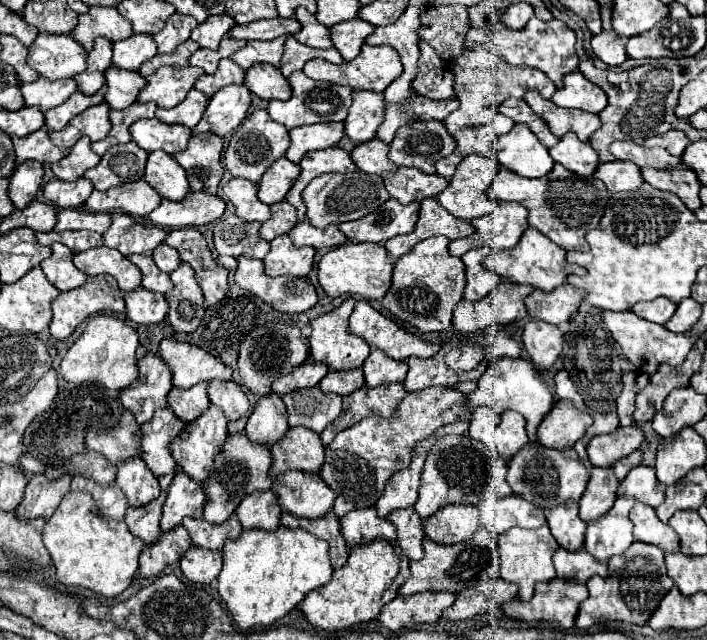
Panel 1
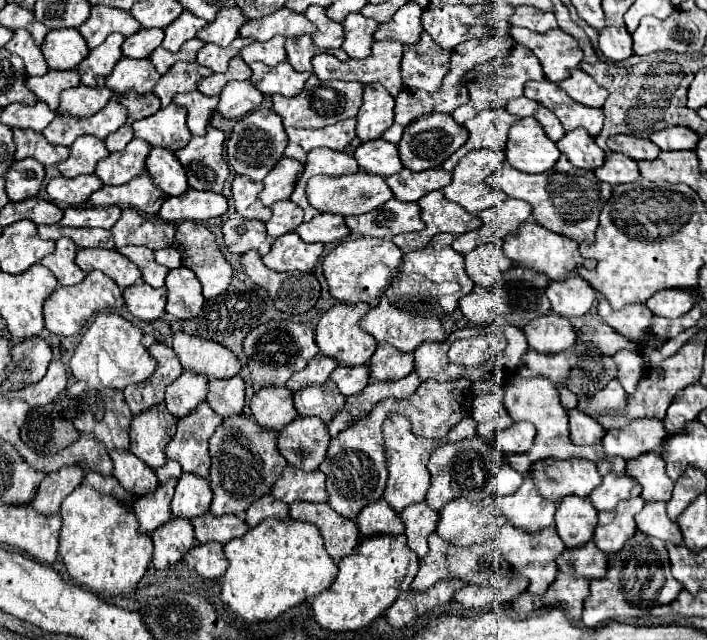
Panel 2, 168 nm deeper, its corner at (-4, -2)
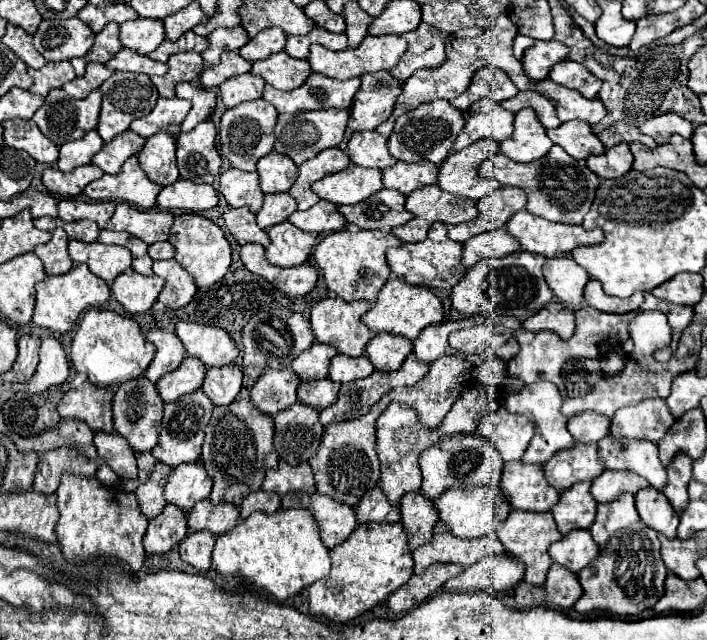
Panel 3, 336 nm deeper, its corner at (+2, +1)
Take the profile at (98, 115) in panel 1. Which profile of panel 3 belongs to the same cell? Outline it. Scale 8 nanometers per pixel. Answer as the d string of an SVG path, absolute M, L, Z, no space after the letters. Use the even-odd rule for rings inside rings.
M52 89L46 97L44 107L40 107L32 121L40 127L40 131L62 145L72 139L84 137L88 131L96 129L102 107L100 91L90 93L86 99L72 99L62 89Z

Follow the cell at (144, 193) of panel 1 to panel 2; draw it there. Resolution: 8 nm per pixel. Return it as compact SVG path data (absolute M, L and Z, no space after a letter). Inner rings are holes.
M144 170L138 178L122 184L122 186L102 186L90 196L94 206L118 206L118 208L134 208L144 214L158 214L166 194L154 186L150 174Z

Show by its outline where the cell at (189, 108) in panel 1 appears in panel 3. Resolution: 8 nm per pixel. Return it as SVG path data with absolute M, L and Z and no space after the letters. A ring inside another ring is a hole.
M178 83L176 85L176 95L182 97L182 99L188 99L192 103L192 109L190 113L186 115L184 123L182 123L182 131L188 133L192 131L198 123L206 121L212 111L214 111L214 105L216 105L216 95L214 91L206 91L194 83Z

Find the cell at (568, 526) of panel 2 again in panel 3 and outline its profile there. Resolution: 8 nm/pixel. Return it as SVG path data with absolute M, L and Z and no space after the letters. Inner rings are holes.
M576 483L576 487L564 491L556 507L552 507L558 531L568 535L574 529L588 529L594 523L596 505L590 495L590 483Z

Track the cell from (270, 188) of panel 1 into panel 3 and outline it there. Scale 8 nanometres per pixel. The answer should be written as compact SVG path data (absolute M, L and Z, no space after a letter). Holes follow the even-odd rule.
M272 151L258 161L260 189L262 193L282 193L292 187L298 175L298 167L286 155Z

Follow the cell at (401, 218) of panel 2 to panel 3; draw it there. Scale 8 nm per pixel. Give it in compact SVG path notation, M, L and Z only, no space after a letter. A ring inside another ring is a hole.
M382 189L356 205L338 207L338 211L348 219L348 223L360 229L380 229L390 233L394 227L406 225L414 219L412 213L404 209L406 197L394 189Z

